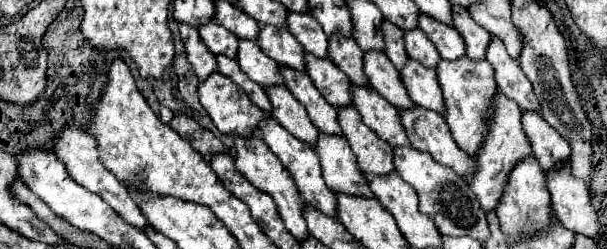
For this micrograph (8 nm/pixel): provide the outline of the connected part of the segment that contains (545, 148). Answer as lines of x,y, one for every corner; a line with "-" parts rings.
524,111
522,127
530,141
532,155
538,159
538,163
544,171
554,167
558,161
564,161
570,157
568,141
564,137
560,137
558,131
540,117
540,113

